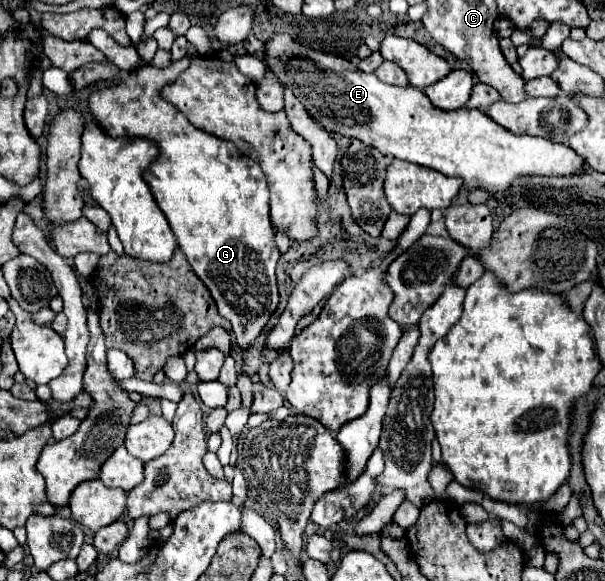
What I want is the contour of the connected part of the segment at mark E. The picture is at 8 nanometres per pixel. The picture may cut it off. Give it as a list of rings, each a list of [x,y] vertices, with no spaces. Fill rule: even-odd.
[[[276,34],[266,42],[266,54],[268,54],[268,66],[276,74],[276,78],[292,88],[296,98],[304,104],[308,114],[320,122],[330,126],[328,130],[338,132],[348,138],[358,138],[366,146],[378,148],[388,158],[400,158],[408,160],[412,164],[420,164],[432,170],[438,170],[446,176],[458,176],[464,180],[464,192],[472,192],[476,188],[486,190],[488,194],[506,192],[512,180],[526,178],[526,176],[544,176],[544,178],[580,178],[586,174],[584,170],[584,158],[576,154],[570,146],[558,144],[546,138],[538,136],[516,136],[510,130],[504,130],[500,124],[492,122],[482,110],[478,108],[460,108],[460,110],[436,110],[432,106],[430,98],[414,86],[390,86],[380,82],[374,74],[366,74],[360,68],[356,68],[350,60],[310,50],[298,42],[294,42],[288,34]]]

